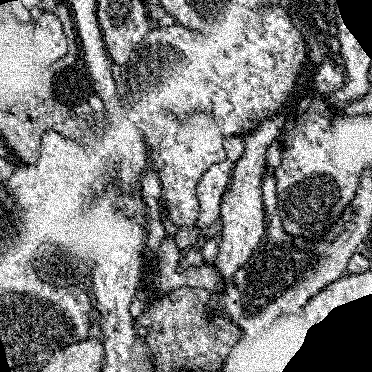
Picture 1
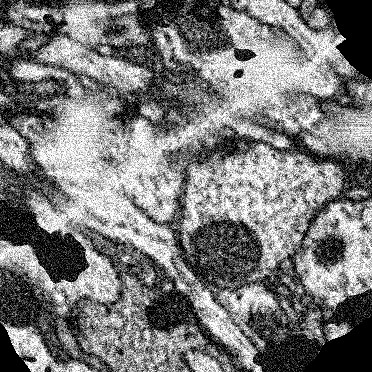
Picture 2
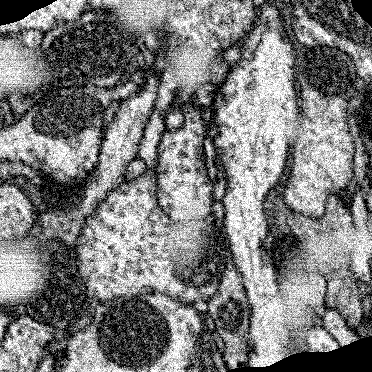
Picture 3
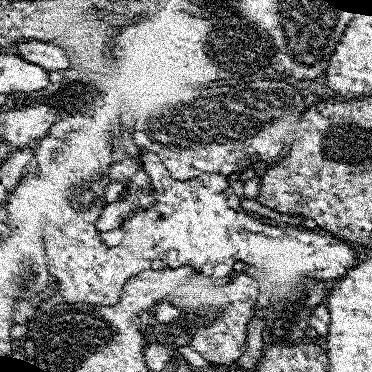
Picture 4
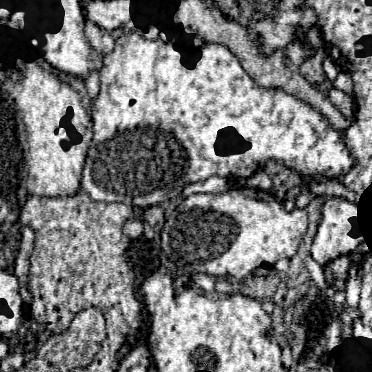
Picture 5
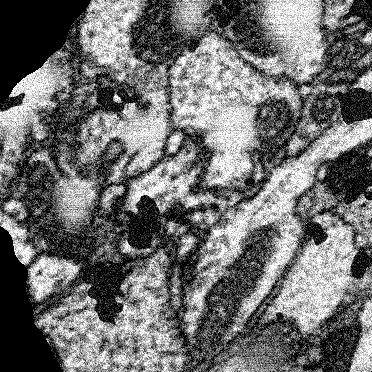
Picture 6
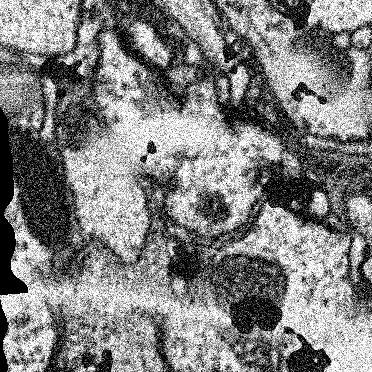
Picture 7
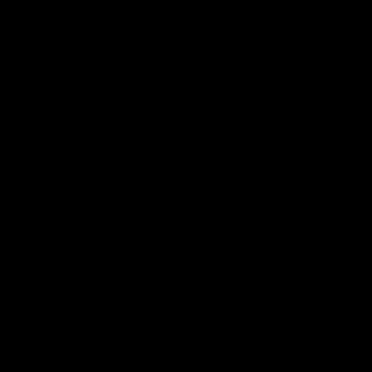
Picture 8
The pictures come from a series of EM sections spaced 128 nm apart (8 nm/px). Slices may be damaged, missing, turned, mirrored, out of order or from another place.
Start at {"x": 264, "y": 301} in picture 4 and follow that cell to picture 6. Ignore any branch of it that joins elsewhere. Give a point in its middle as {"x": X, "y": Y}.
{"x": 108, "y": 198}

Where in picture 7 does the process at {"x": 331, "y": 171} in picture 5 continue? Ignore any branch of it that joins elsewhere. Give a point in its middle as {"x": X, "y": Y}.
{"x": 224, "y": 163}

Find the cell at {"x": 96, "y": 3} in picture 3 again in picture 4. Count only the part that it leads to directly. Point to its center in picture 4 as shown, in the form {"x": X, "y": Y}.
{"x": 190, "y": 223}

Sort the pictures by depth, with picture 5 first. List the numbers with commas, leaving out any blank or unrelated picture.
5, 7, 2, 1, 3, 6, 4

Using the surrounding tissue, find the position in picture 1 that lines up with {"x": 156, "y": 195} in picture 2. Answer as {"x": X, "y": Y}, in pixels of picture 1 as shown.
{"x": 173, "y": 152}

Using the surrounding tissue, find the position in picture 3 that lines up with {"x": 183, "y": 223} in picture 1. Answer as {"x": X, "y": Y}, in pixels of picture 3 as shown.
{"x": 199, "y": 97}

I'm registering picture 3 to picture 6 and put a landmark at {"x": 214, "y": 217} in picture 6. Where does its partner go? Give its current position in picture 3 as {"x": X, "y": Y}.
{"x": 205, "y": 148}

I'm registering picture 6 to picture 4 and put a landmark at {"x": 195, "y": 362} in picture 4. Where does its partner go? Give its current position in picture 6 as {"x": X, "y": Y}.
{"x": 78, "y": 93}

